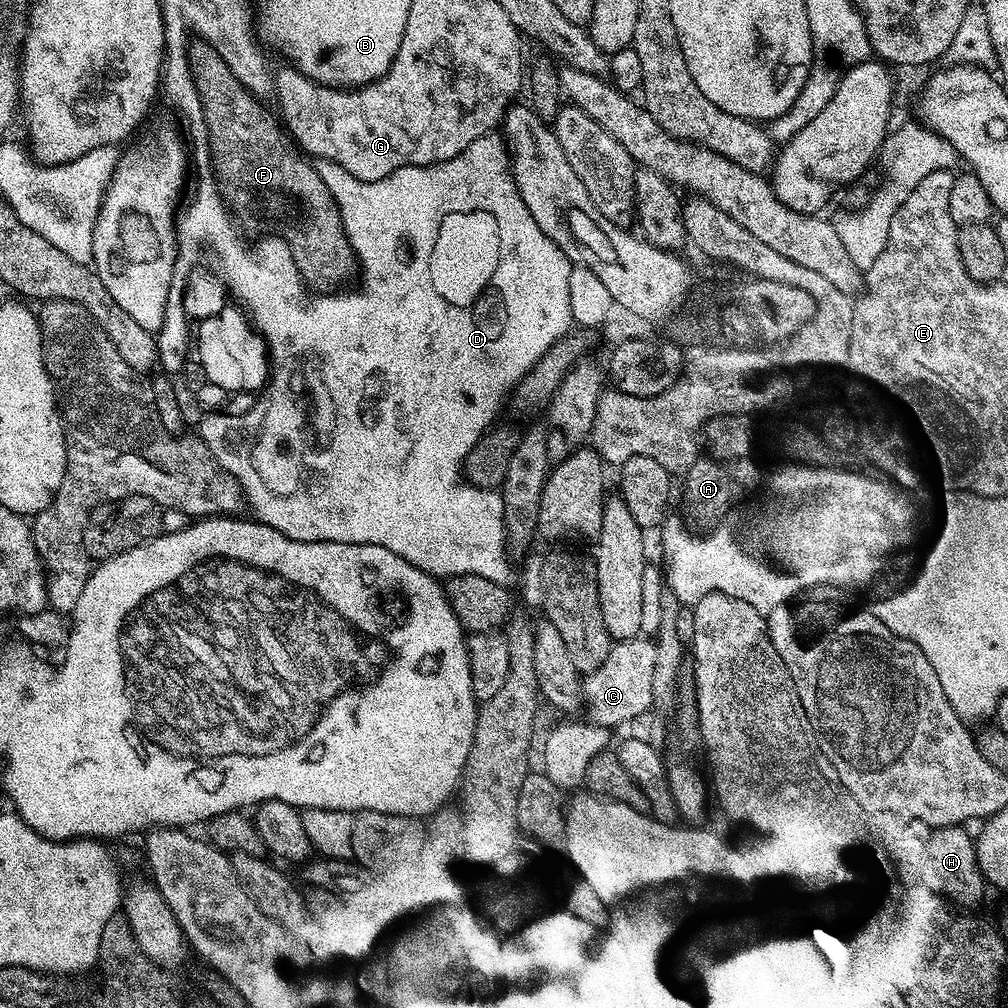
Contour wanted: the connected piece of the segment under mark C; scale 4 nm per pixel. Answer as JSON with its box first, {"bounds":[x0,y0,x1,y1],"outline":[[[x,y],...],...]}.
{"bounds":[582,635,656,730],"outline":[[[643,635],[635,636],[629,640],[618,640],[613,643],[612,649],[608,652],[606,662],[602,662],[602,666],[598,670],[587,673],[582,680],[582,696],[586,701],[586,708],[588,704],[587,719],[594,724],[601,724],[603,728],[612,730],[615,729],[615,724],[624,724],[627,720],[636,720],[644,711],[649,711],[652,708],[652,691],[654,690],[654,662],[656,661],[656,645],[651,639],[645,638]]]}

